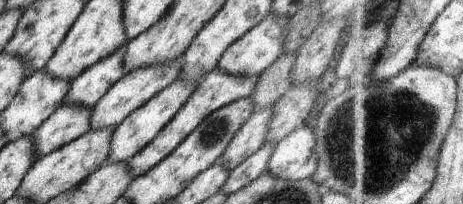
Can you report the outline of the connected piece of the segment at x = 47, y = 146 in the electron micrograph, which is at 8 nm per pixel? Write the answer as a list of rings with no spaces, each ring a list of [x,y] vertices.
[[[64,105],[58,107],[30,137],[35,152],[33,159],[37,160],[59,150],[84,135],[91,129],[90,116],[90,108]]]

